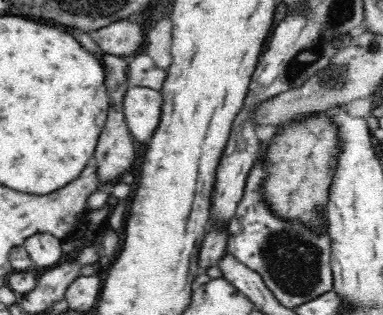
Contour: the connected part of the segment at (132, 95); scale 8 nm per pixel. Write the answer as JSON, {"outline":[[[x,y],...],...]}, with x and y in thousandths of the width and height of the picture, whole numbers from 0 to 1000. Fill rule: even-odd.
{"outline":[[[350,273],[326,298],[321,349],[342,432],[386,457],[405,413],[420,394],[426,302],[397,279]]]}

